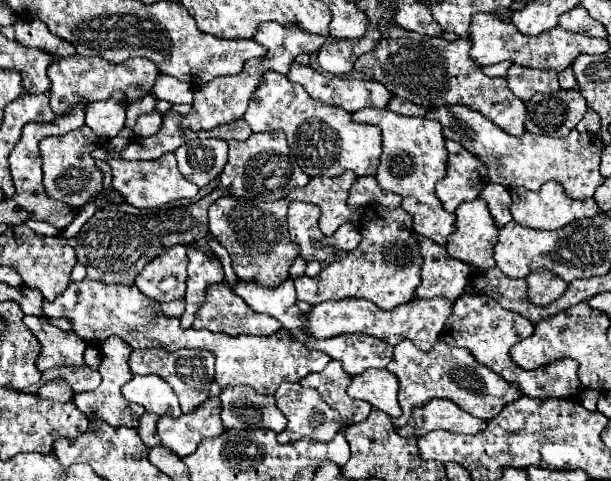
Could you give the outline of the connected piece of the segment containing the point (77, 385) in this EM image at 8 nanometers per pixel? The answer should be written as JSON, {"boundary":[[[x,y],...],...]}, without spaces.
{"boundary":[[[52,368],[52,370],[42,372],[42,378],[38,380],[38,384],[26,388],[24,392],[36,392],[50,380],[64,380],[72,388],[72,392],[78,394],[88,388],[96,388],[94,384],[100,380],[100,376],[98,372],[92,372],[90,368]]]}

